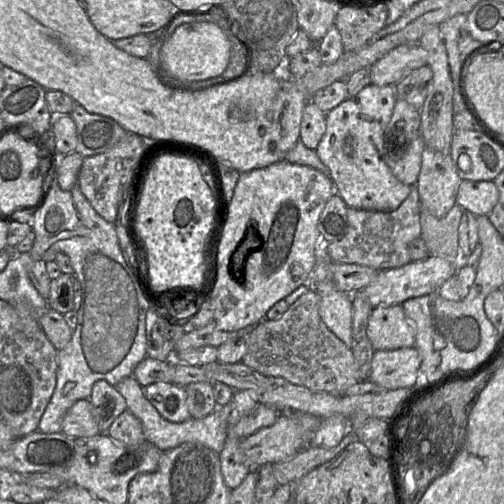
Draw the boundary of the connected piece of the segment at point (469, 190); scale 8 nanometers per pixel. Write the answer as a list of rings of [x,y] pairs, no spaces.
[[[462,180],[457,194],[457,204],[464,211],[480,216],[489,215],[499,200],[494,181]]]

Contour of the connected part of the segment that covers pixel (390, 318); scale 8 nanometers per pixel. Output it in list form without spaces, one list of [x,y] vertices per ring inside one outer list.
[[[401,304],[380,305],[373,309],[367,335],[375,351],[415,346],[415,328]]]

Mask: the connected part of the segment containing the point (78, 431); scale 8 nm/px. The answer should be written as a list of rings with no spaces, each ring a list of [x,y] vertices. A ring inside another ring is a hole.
[[[89,399],[77,401],[67,411],[62,421],[61,433],[81,438],[93,437],[101,433]]]

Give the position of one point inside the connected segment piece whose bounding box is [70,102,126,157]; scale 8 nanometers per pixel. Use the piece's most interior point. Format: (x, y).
(96, 134)

